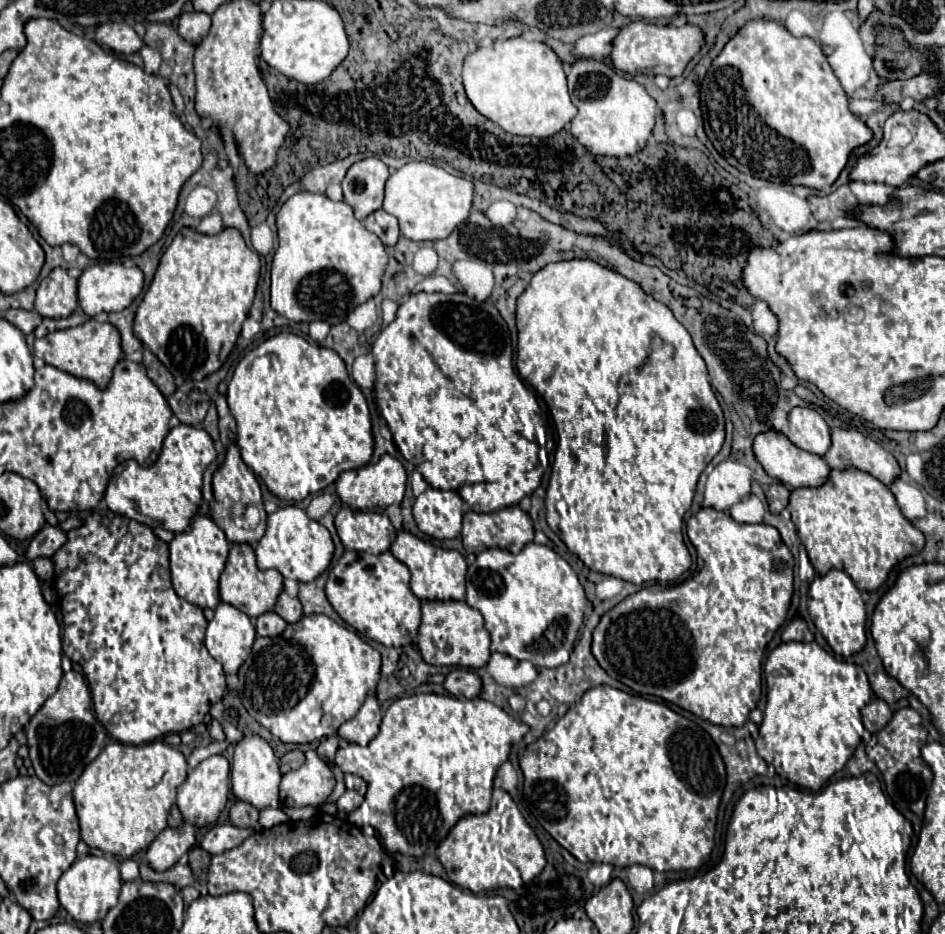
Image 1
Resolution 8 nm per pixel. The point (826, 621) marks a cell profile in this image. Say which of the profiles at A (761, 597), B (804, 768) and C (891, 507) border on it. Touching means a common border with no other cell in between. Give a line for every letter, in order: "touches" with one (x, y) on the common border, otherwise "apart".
A: apart
B: touches (840, 657)
C: touches (846, 574)

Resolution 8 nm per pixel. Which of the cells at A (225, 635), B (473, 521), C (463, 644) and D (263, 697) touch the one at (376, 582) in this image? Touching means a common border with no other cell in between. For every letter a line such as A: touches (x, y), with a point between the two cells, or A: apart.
A: apart
B: apart
C: touches (420, 620)
D: touches (359, 634)

